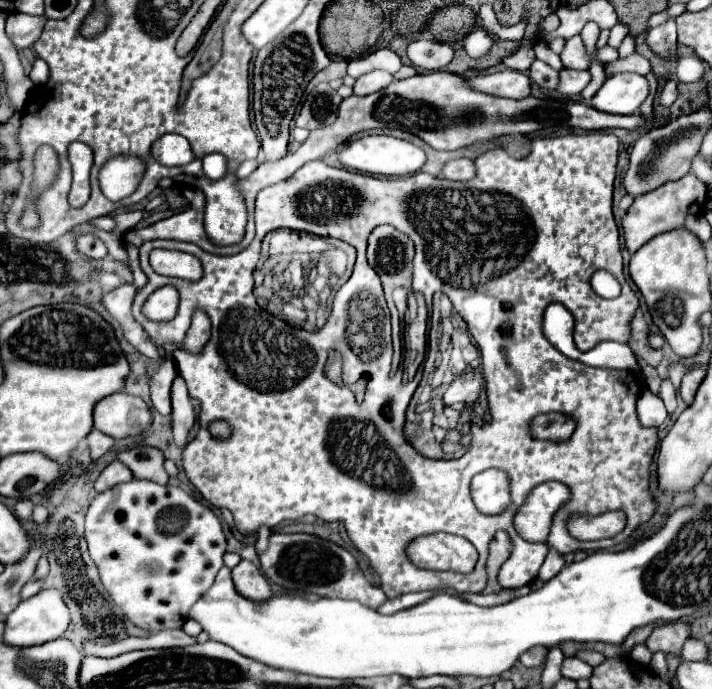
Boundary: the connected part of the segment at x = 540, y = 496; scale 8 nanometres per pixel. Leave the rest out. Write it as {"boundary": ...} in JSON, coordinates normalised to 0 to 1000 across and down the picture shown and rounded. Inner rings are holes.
{"boundary":[[[767,698],[750,707],[736,733],[725,742],[725,774],[742,788],[767,788],[775,747],[801,724],[801,710],[784,698]]]}

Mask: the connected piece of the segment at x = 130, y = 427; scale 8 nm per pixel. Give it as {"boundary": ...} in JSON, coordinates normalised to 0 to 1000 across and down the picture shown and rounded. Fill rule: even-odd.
{"boundary":[[[174,567],[138,582],[132,594],[132,620],[160,637],[188,634],[213,617],[211,591]]]}

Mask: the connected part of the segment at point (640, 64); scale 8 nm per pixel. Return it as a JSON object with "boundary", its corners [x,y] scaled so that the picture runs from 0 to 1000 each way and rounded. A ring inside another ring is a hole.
{"boundary":[[[888,77],[882,86],[874,86],[874,89],[862,89],[857,94],[851,94],[851,103],[857,106],[874,106],[874,103],[888,103],[888,106],[896,106],[896,109],[907,109],[913,103],[913,89],[896,77]]]}

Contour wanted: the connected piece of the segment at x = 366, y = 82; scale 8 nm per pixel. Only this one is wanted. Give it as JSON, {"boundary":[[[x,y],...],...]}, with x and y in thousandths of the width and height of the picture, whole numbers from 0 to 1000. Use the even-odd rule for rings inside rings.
{"boundary":[[[522,103],[522,106],[514,106],[508,112],[500,115],[497,120],[497,138],[517,138],[517,135],[525,135],[525,132],[534,132],[539,126],[545,126],[551,118],[551,109],[542,106],[542,103]]]}

